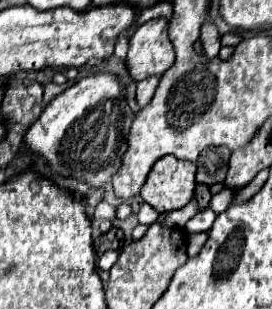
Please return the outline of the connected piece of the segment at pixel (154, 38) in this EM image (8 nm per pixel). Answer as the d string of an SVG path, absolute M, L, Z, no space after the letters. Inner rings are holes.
M149 20L131 34L127 66L135 80L161 76L173 64L175 52L167 30L167 20Z

